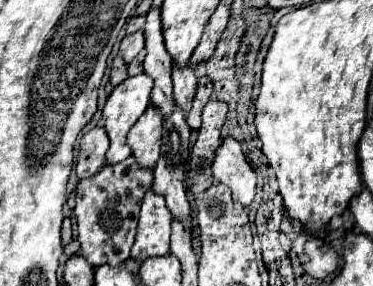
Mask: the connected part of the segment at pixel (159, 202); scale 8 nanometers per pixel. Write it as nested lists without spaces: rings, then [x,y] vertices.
[[[148,191],[142,201],[138,233],[130,251],[134,261],[142,263],[148,257],[162,257],[170,251],[170,219],[172,213],[168,211],[164,197]]]

